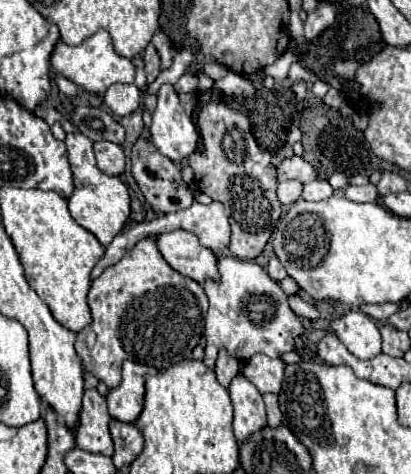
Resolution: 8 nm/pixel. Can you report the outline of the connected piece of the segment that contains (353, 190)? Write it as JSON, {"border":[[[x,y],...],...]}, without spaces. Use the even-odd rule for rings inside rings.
{"border":[[[368,183],[364,187],[348,187],[344,191],[344,197],[348,197],[350,201],[356,201],[356,203],[366,203],[366,201],[376,201],[378,197],[378,189],[376,185]]]}

